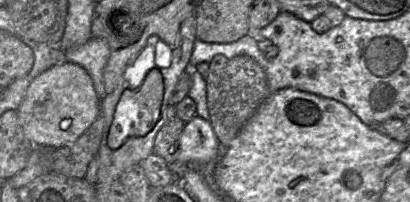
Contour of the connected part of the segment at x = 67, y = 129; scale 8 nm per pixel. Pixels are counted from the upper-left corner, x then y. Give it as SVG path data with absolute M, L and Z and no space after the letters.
M65 62L33 79L17 109L18 121L31 144L58 149L75 142L91 126L99 116L99 102L88 73L77 64Z

